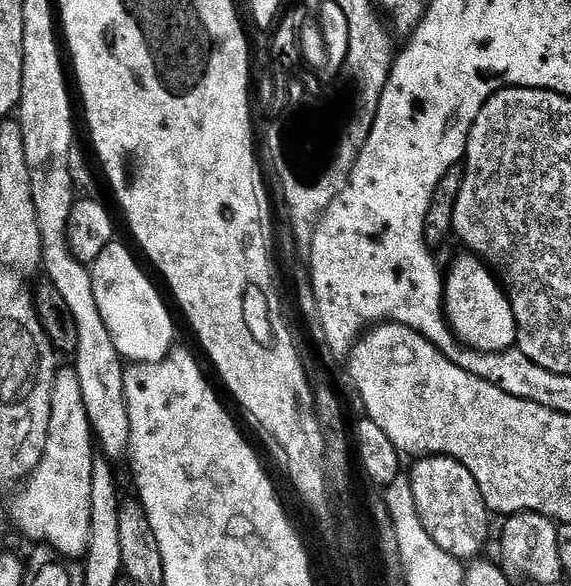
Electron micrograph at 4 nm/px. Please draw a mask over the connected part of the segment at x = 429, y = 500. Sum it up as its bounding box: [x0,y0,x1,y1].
[408,455,491,559]

